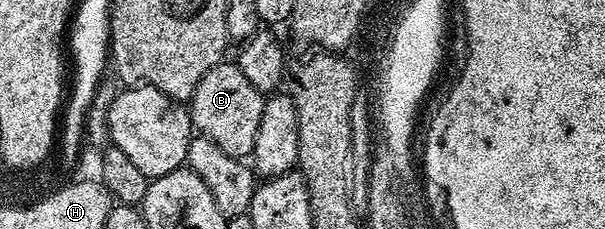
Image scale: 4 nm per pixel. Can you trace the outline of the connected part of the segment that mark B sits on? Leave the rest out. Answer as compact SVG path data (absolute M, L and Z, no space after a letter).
M235 61L220 62L214 68L210 68L210 72L206 72L206 76L202 76L202 80L196 86L196 91L192 93L190 113L195 133L214 140L214 144L218 144L218 148L222 148L222 152L241 160L247 159L254 148L254 136L258 136L258 124L262 120L264 99L265 95L260 94L258 88L254 88L254 84L250 84L250 80L246 80L246 76L242 76Z

